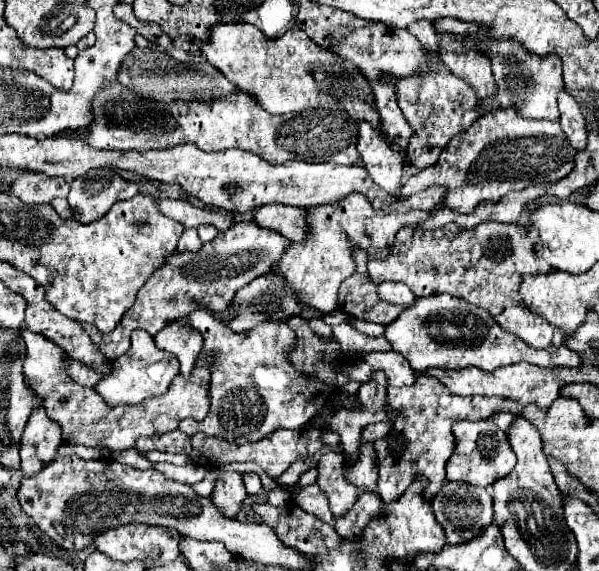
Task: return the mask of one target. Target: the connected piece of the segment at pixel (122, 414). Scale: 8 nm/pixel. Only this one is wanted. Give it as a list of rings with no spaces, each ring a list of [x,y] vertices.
[[[22,330],[20,336],[26,344],[24,374],[28,378],[28,384],[42,398],[48,418],[60,424],[66,444],[82,444],[82,446],[104,448],[110,452],[122,452],[122,450],[134,448],[136,440],[142,436],[156,436],[156,434],[172,432],[178,428],[178,424],[184,418],[202,420],[209,412],[210,371],[206,368],[212,365],[212,354],[196,362],[196,368],[190,380],[176,376],[166,394],[148,398],[136,406],[130,406],[130,404],[128,406],[108,406],[106,402],[102,402],[100,394],[96,394],[94,388],[84,388],[76,382],[70,382],[70,378],[62,372],[62,358],[66,354],[64,350],[60,350],[60,346],[56,346],[52,340],[32,330]]]

